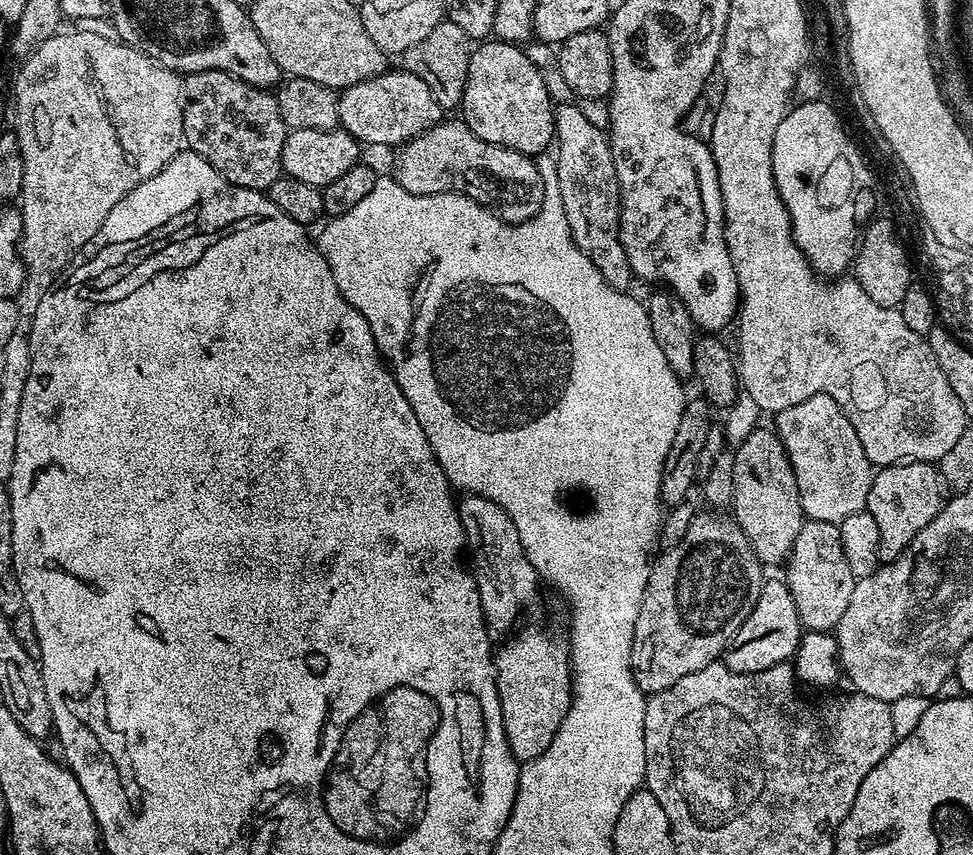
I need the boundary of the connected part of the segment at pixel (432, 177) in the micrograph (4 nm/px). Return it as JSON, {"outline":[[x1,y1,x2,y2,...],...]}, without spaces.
{"outline":[[441,119,440,123,409,140,399,152,394,179,410,194,425,196,439,192,461,192,462,195,478,200,485,206,491,205,493,203,491,200,497,200,501,204,498,215,506,224,526,222,534,214,538,214,544,201,544,173,537,166,535,159,524,156,518,150,486,143,482,138,478,138,478,134,474,134,474,130,468,128,463,119]]}

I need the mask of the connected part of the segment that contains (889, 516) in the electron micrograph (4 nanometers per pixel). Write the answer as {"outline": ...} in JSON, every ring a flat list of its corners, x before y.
{"outline":[[927,460,889,464,873,475,866,511,872,515,874,522,878,522,881,561,897,560,913,538,934,522,946,503,943,491,939,467]]}

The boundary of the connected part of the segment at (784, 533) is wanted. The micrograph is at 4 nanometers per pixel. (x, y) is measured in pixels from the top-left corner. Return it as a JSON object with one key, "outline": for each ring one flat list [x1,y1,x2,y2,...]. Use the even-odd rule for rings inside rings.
{"outline":[[757,426,745,440,735,445,730,512,761,564,783,565,787,561,794,538,798,536,798,530,802,530,806,517,794,470,775,431,768,429,767,432,764,426]]}

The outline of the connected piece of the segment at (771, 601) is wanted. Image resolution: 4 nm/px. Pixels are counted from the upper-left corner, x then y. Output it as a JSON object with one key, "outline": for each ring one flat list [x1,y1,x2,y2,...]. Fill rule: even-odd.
{"outline":[[765,579,758,594,758,602,754,602,754,610,750,610,750,618,742,622,738,634,724,651,722,662,735,672,770,670,770,666,778,666,795,657,801,635,802,625,798,610,794,606,794,598,787,583,783,579]]}

